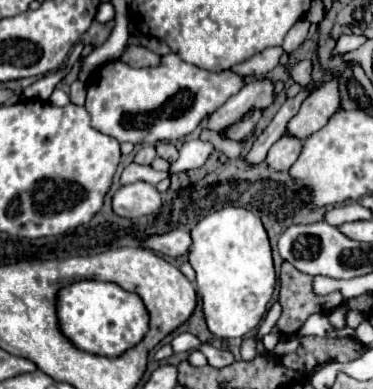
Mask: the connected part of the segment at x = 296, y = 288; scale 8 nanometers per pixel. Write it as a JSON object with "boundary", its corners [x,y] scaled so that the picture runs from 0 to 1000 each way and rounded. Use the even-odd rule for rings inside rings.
{"boundary":[[[759,674],[753,684],[753,812],[743,843],[753,859],[786,859],[834,807],[877,807],[914,781],[914,751],[855,761],[839,751],[839,710],[802,699],[786,679]]]}

